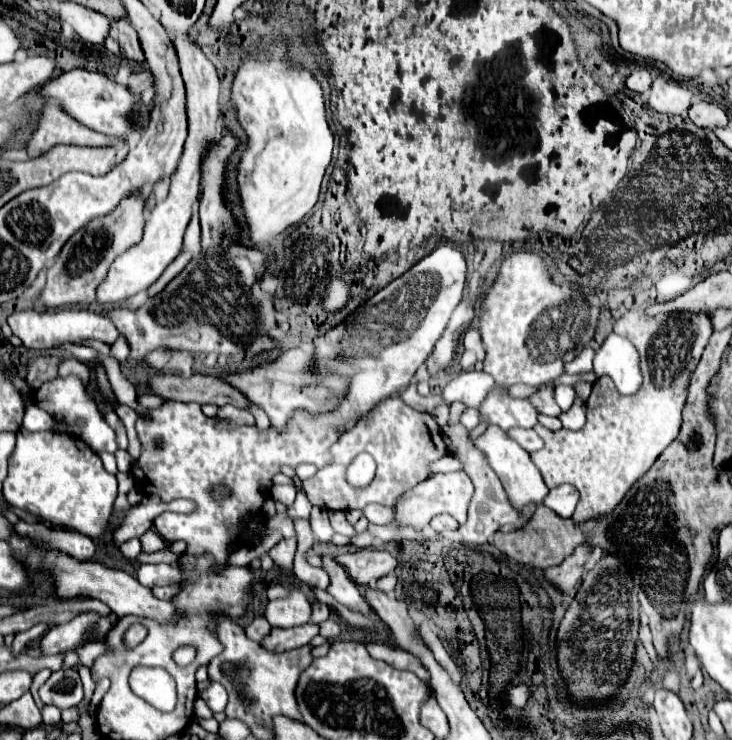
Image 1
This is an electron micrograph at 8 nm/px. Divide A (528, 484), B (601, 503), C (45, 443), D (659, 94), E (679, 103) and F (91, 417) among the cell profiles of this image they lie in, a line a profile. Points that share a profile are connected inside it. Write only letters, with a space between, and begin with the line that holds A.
A
B
C
D E
F

